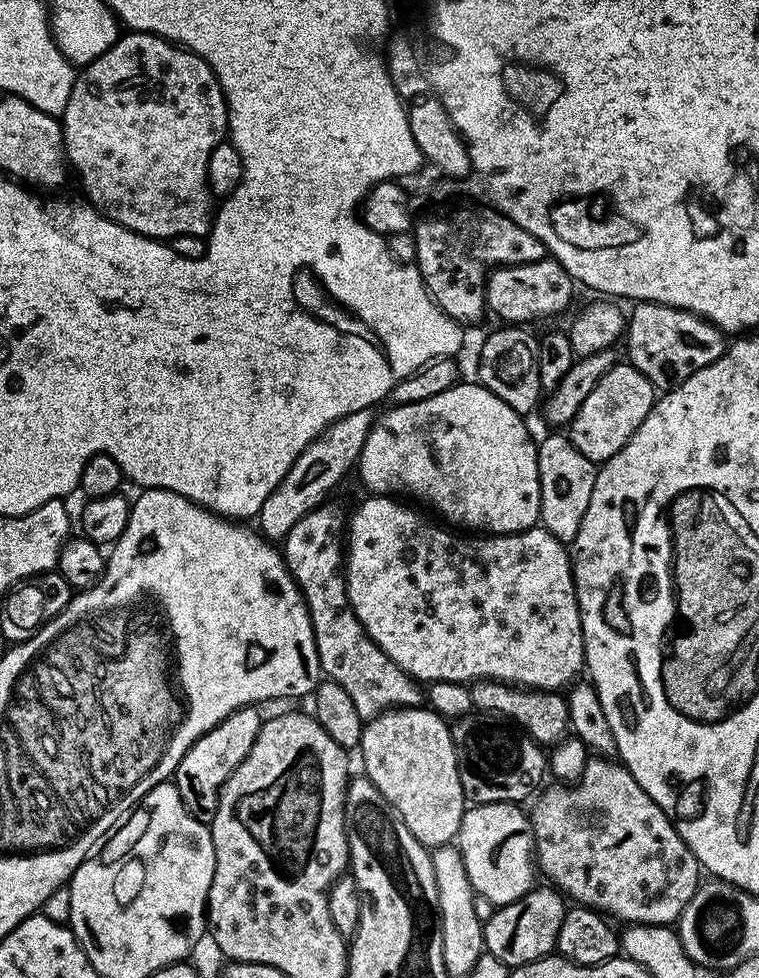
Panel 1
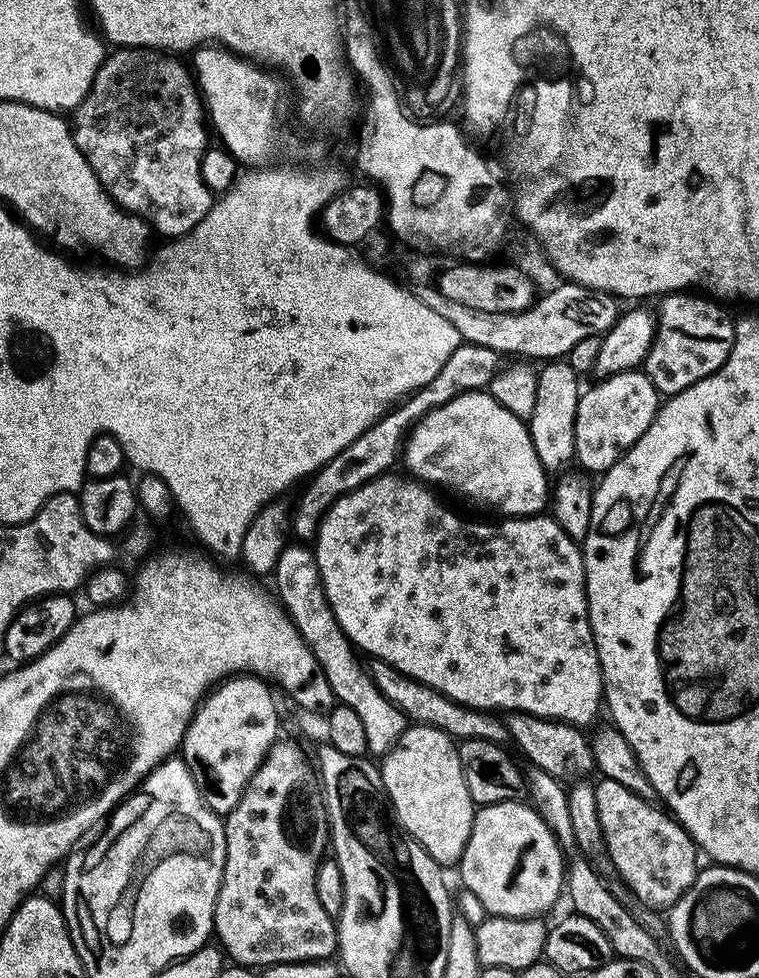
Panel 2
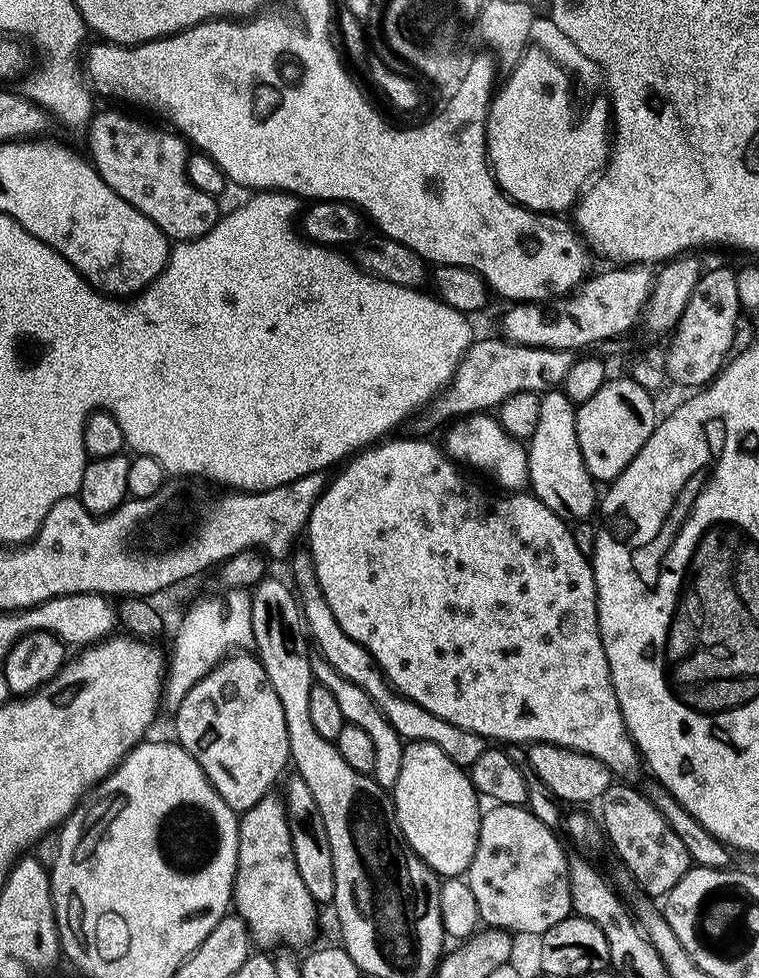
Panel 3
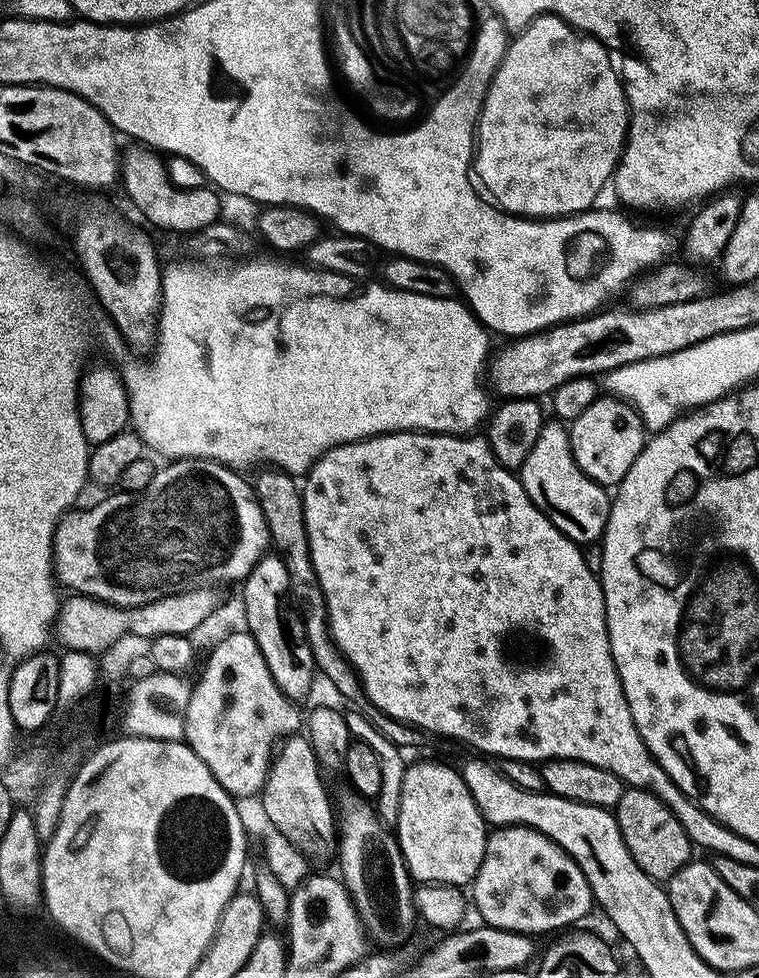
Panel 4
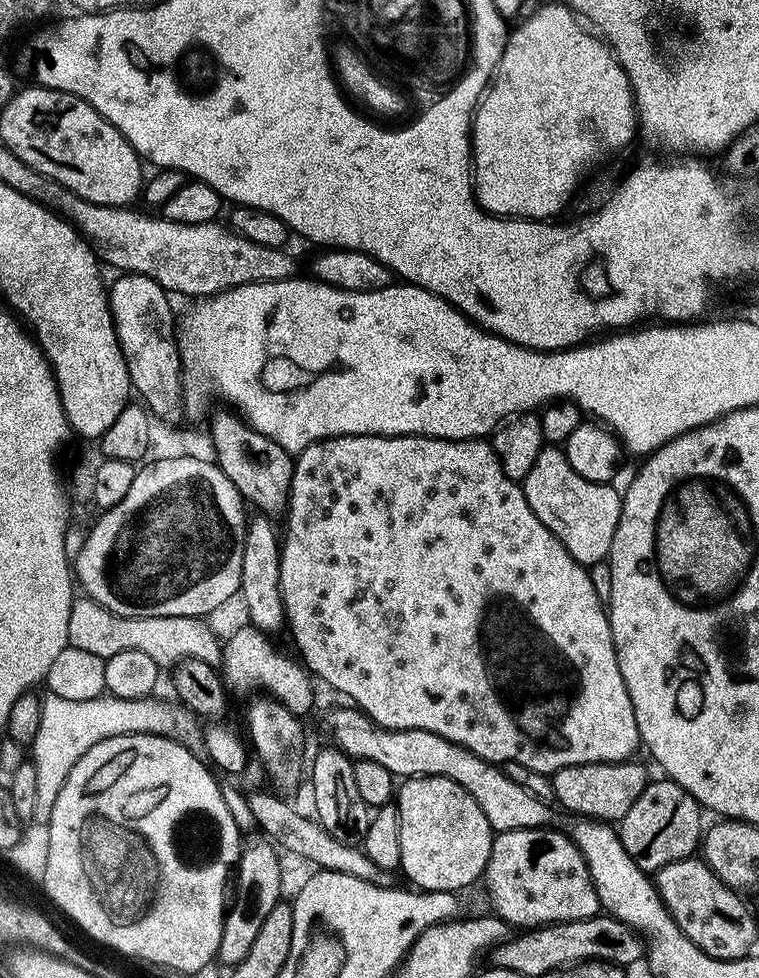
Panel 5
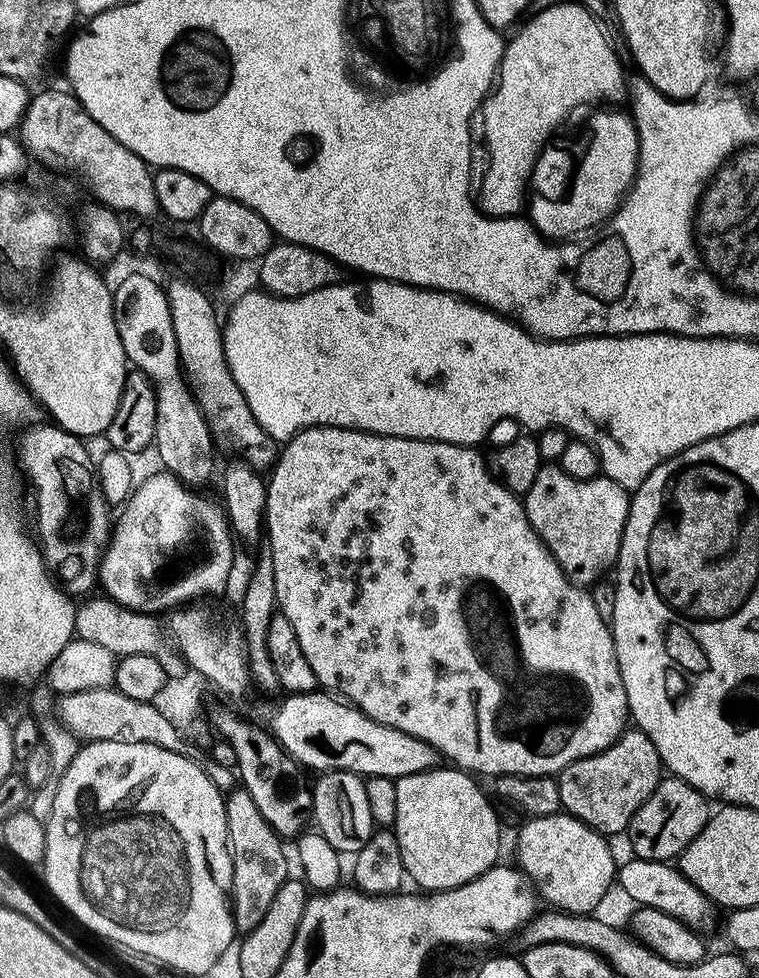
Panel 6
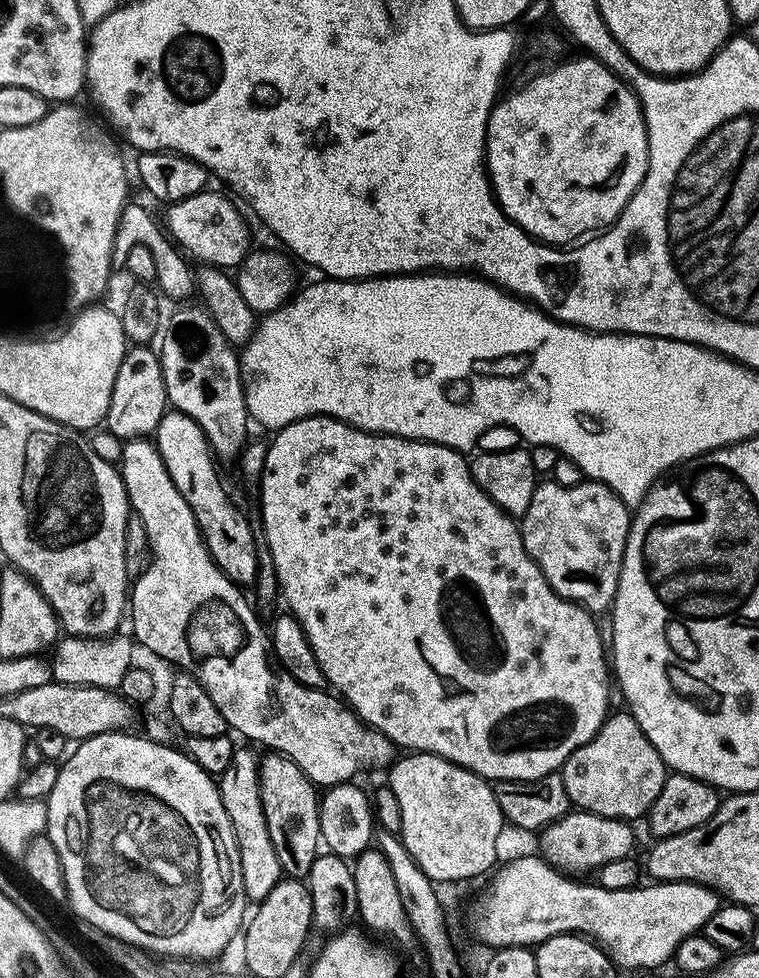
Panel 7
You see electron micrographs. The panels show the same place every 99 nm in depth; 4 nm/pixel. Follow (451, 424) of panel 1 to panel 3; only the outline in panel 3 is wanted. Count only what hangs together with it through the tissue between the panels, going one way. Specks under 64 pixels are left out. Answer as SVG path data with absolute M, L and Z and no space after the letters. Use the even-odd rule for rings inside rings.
M473 414L457 419L452 426L443 447L453 461L461 465L469 464L472 468L481 468L484 472L493 472L497 482L508 488L504 490L520 490L523 489L520 487L528 484L528 453L525 445L510 434L506 434L506 430L495 415Z

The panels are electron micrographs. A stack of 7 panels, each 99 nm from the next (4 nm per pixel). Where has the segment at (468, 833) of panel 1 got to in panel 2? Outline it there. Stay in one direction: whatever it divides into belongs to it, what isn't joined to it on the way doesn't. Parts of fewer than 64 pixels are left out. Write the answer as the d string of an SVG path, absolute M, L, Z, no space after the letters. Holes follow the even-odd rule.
M520 800L485 804L476 808L470 838L466 842L459 867L465 868L468 888L476 895L477 902L485 908L485 913L488 916L505 916L511 920L543 917L543 912L550 911L562 900L562 889L566 884L566 856L560 843L542 817L532 809L532 805Z

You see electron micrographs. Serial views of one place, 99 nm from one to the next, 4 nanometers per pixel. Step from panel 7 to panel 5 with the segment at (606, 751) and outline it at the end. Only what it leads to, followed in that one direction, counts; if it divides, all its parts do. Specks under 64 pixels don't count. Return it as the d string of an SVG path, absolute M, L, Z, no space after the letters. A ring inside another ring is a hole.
M621 762L618 764L575 764L574 766L566 766L559 768L557 772L551 773L550 779L554 786L554 794L556 795L555 803L561 804L568 812L573 812L573 817L587 818L590 820L603 820L605 822L619 822L626 814L626 810L630 810L630 806L634 806L634 802L638 802L638 796L642 794L642 790L650 783L650 775L637 762Z

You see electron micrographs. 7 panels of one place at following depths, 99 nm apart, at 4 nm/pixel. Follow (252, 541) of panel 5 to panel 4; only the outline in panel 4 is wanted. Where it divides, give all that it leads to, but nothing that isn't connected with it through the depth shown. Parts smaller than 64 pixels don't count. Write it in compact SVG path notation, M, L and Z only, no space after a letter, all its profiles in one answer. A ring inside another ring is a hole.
M265 554L243 580L242 588L247 632L254 638L254 642L258 642L258 650L262 650L262 658L266 658L266 666L270 666L274 682L278 682L278 686L289 700L300 702L311 690L312 679L317 679L318 669L314 662L314 654L310 650L301 613L292 609L288 571L282 558L278 554Z

